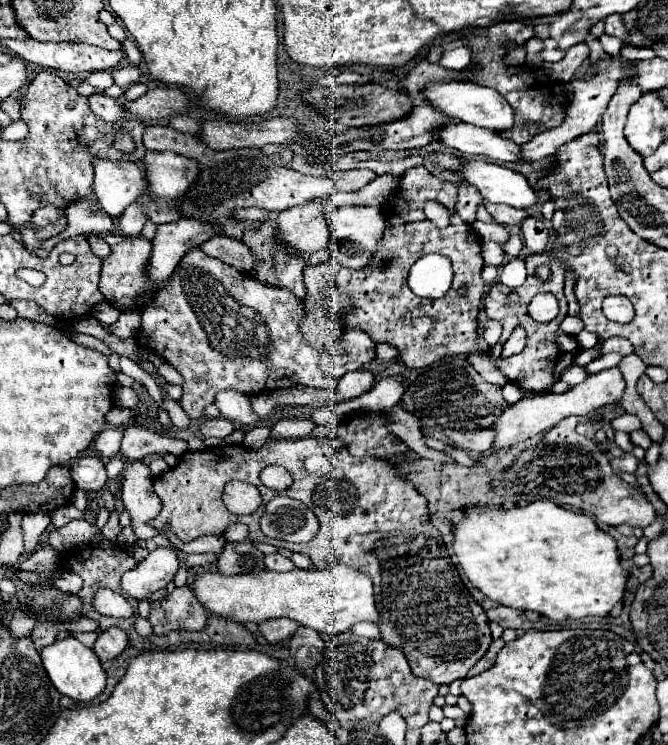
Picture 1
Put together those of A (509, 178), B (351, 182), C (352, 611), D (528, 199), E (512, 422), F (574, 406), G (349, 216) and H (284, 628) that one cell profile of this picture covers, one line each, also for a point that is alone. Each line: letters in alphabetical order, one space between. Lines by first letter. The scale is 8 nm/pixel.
A D
B
C
E F
G
H

